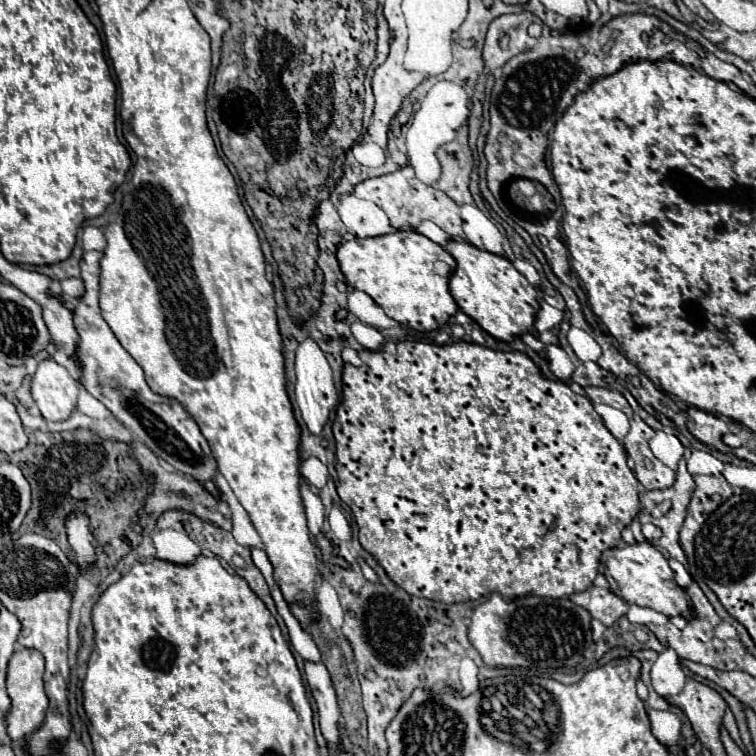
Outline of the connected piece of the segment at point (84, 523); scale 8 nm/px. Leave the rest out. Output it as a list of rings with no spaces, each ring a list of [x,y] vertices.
[[[71,514],[65,522],[69,544],[75,550],[77,562],[81,568],[89,568],[95,560],[95,548],[93,548],[93,534],[89,532],[89,520],[81,514]]]

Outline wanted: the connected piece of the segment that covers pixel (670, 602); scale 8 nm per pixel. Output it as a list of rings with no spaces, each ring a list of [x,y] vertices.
[[[635,542],[621,548],[609,548],[601,556],[601,572],[609,580],[609,588],[629,604],[653,608],[667,618],[681,616],[689,610],[685,590],[675,582],[675,574],[667,564],[667,558],[651,542]]]

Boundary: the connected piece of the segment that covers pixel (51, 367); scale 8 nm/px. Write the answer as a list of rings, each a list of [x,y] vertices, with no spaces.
[[[53,358],[37,364],[31,380],[31,394],[45,420],[67,420],[77,406],[79,384],[71,378],[67,368],[59,366]]]

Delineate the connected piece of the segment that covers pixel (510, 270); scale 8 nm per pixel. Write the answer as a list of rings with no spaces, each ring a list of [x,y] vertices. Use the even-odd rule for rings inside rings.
[[[449,240],[445,244],[445,250],[457,260],[457,268],[449,278],[449,290],[457,306],[485,332],[489,332],[497,340],[511,342],[513,338],[533,328],[535,314],[539,310],[537,288],[531,286],[507,258],[479,250],[465,240]]]

